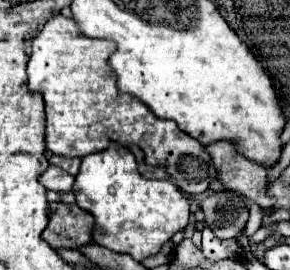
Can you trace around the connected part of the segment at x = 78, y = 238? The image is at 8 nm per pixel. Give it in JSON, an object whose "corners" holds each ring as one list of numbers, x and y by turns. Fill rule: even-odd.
{"corners":[[64,203,50,205,50,221,42,239,54,249,82,249,90,243,94,231,94,217,88,211,76,211]]}

